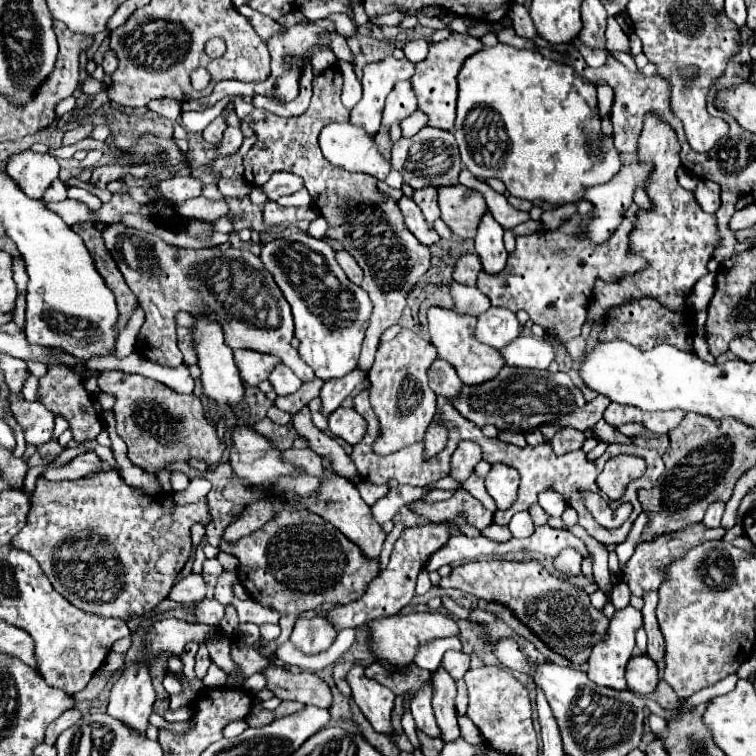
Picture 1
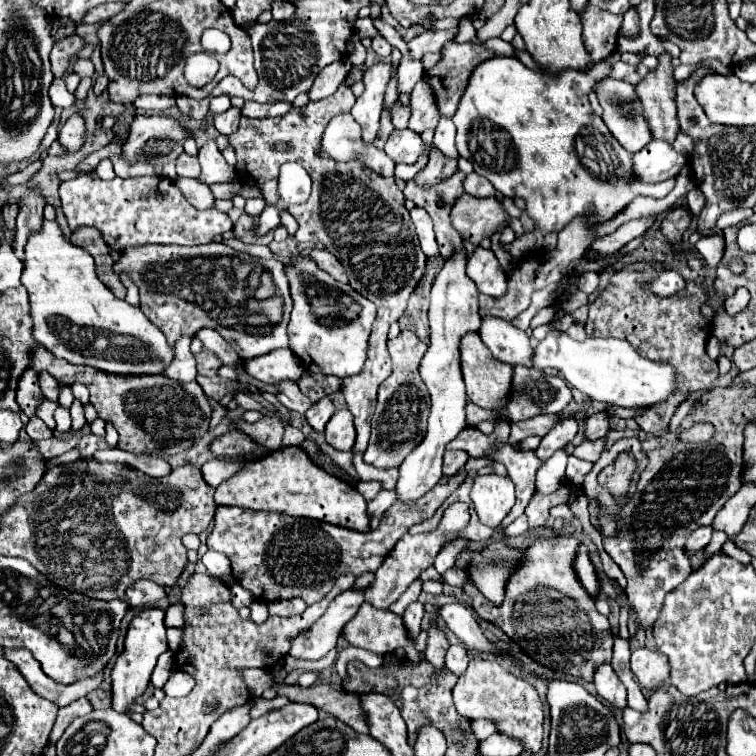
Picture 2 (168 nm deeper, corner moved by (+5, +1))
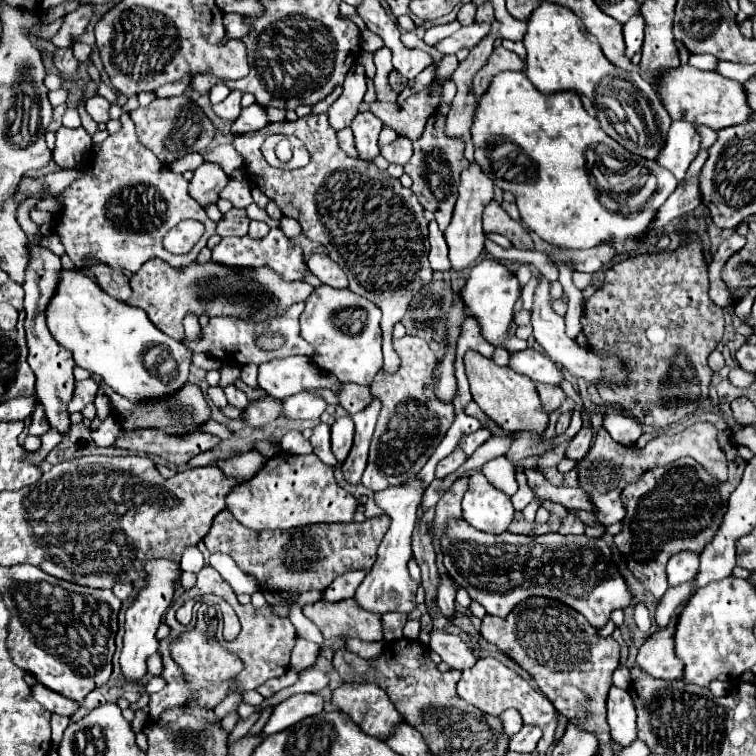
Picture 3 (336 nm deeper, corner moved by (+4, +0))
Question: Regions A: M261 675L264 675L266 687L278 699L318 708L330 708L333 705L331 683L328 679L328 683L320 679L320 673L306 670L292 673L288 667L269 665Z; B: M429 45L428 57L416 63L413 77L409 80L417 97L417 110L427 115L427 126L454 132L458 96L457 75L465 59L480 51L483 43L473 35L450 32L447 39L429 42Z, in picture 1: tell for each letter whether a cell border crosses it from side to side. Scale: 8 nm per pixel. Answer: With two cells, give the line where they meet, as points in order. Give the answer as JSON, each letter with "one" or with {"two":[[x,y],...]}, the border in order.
{"A":"one","B":"one"}

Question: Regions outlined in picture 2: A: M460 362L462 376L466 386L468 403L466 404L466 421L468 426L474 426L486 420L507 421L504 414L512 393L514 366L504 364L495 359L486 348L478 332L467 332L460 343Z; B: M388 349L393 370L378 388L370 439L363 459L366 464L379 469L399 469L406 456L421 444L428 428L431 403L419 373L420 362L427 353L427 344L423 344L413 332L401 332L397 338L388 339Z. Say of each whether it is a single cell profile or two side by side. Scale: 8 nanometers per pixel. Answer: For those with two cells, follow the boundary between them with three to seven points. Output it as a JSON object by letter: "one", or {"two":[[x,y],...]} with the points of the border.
{"A":{"two":[[468,401],[470,400],[485,409],[496,412],[499,419]]},"B":"one"}

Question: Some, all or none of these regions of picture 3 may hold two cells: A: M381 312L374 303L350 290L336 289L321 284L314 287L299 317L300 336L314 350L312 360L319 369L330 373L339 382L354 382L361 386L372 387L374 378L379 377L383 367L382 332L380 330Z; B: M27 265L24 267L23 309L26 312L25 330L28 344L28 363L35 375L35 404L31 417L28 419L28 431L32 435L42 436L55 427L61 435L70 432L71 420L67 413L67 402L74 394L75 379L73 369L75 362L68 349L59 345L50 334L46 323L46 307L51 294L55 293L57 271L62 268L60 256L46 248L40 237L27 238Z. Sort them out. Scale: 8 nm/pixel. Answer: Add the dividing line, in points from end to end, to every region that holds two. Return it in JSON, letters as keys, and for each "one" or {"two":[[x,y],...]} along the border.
{"A":"one","B":{"two":[[36,400],[41,403],[47,422],[50,425]]}}

